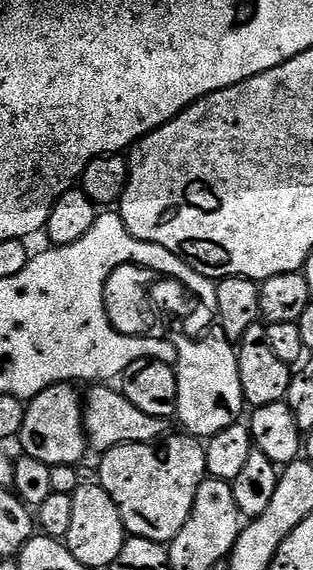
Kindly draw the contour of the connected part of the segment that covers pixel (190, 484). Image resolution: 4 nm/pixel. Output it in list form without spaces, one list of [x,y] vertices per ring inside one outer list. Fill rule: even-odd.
[[[191,435],[179,436],[169,436],[163,443],[119,445],[109,449],[99,458],[100,477],[98,477],[98,483],[108,492],[110,499],[114,499],[114,503],[122,515],[125,530],[131,536],[171,543],[178,535],[178,531],[182,531],[182,527],[190,515],[192,504],[198,495],[198,487],[206,480],[208,468],[206,467],[204,445]]]

